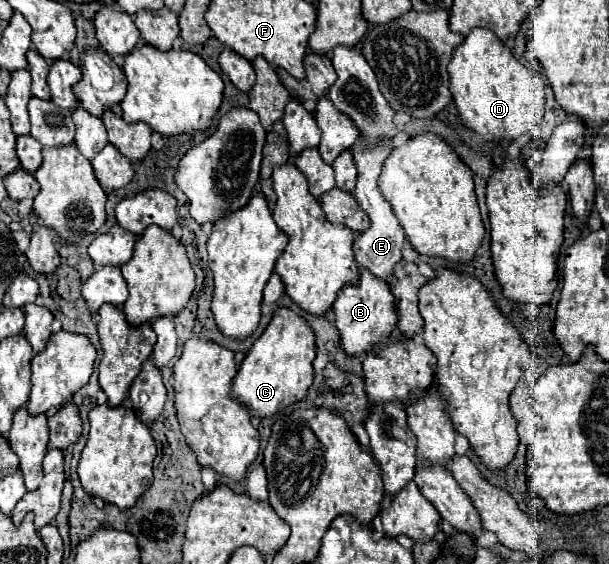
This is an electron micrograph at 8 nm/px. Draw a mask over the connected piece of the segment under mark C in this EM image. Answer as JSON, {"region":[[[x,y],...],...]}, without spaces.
{"region":[[[280,306],[274,310],[268,328],[252,344],[242,360],[232,386],[232,398],[246,404],[254,416],[272,416],[280,408],[306,396],[314,382],[312,362],[316,358],[316,336],[312,326],[296,312]]]}

